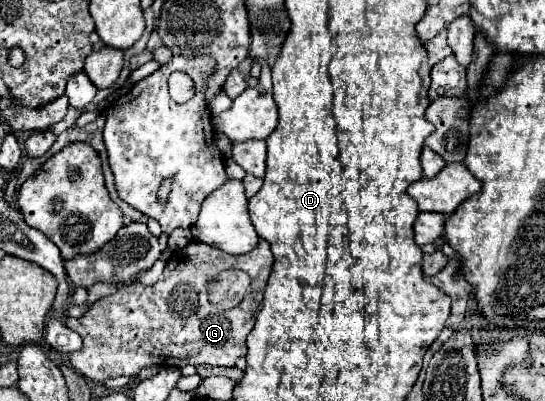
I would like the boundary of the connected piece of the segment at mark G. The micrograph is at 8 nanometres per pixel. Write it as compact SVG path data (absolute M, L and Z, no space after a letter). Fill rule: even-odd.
M193 240L185 248L181 248L165 264L165 270L163 270L163 274L155 286L127 284L119 292L97 300L87 310L85 316L69 318L69 322L67 322L69 328L75 330L83 338L83 348L69 356L69 364L95 384L103 384L105 380L119 378L119 376L137 378L137 374L143 368L149 368L153 364L157 364L157 366L179 366L179 368L187 366L187 364L193 364L193 366L199 366L199 364L235 366L235 360L239 356L247 354L245 338L255 324L257 308L261 304L261 292L265 290L267 278L271 274L271 266L273 266L273 254L271 254L267 240L259 240L259 244L249 254L243 254L243 256L231 256L227 252L221 252L219 248L213 248L209 244ZM235 268L249 274L253 294L251 294L251 298L247 298L245 304L239 304L231 310L217 310L207 298L209 282L213 282L223 270L235 270Z

